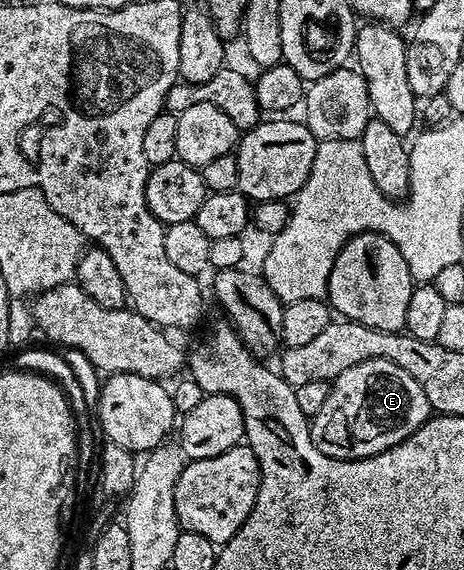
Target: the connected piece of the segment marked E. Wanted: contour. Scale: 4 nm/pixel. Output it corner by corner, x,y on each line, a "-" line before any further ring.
368,359
352,369
344,369
330,383
328,401
310,419
310,436
333,459
363,459
384,453
404,441
432,417
432,408
424,389
408,377
400,365
387,359

